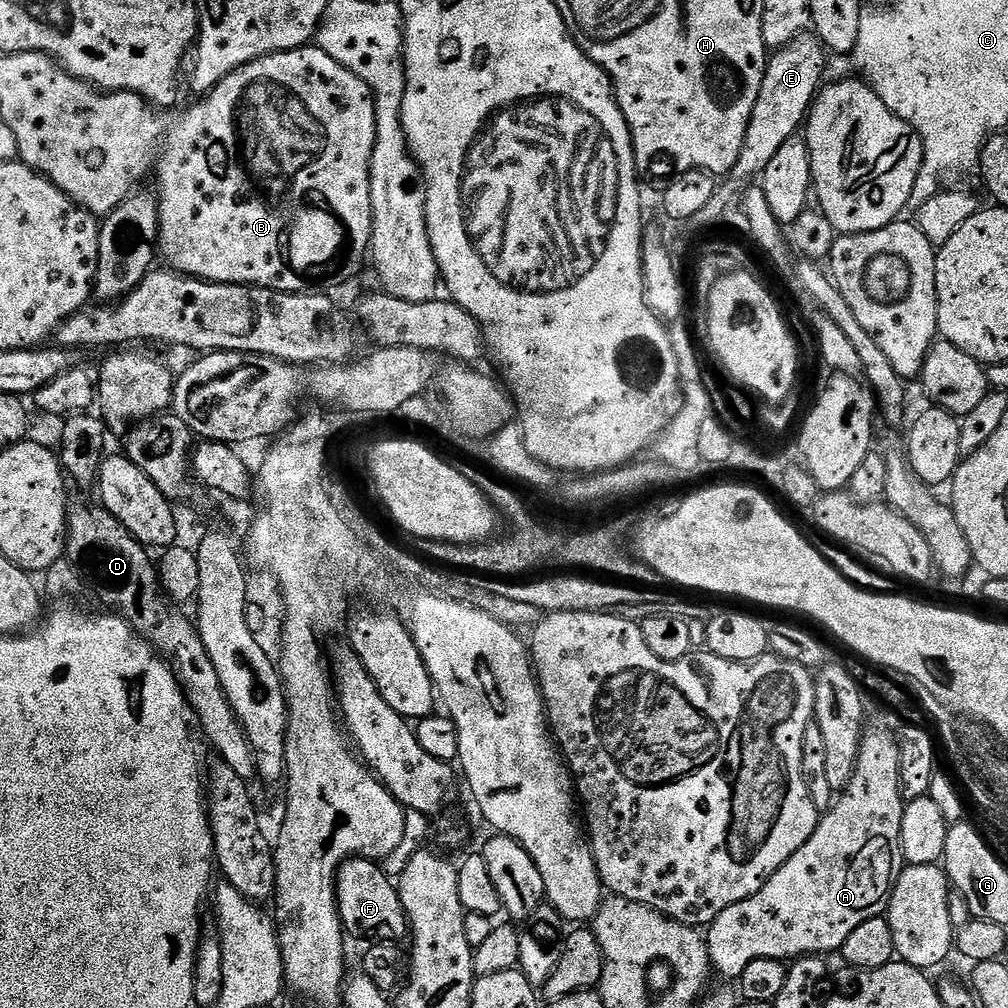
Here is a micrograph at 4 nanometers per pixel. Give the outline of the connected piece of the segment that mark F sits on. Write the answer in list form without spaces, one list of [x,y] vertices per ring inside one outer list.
[[[353,858],[344,861],[336,870],[334,877],[334,895],[336,898],[336,910],[340,913],[341,925],[349,937],[357,936],[367,942],[400,942],[409,935],[408,919],[402,910],[400,893],[393,877],[386,875],[383,867],[372,860],[365,858]]]

